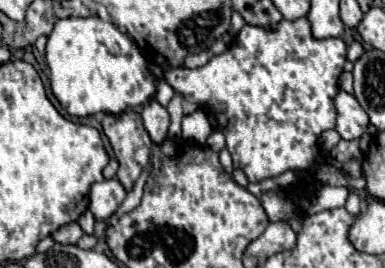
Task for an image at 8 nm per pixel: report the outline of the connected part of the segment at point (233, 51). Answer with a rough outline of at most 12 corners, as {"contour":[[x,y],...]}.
{"contour":[[245,24],[165,82],[215,118],[249,182],[313,172],[341,38]]}

